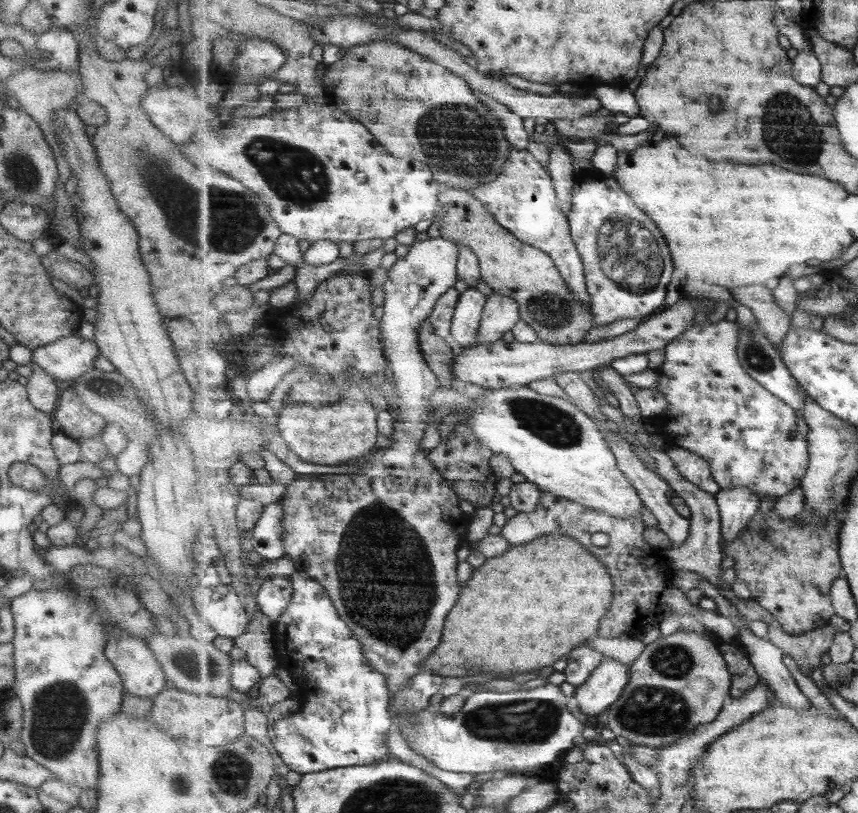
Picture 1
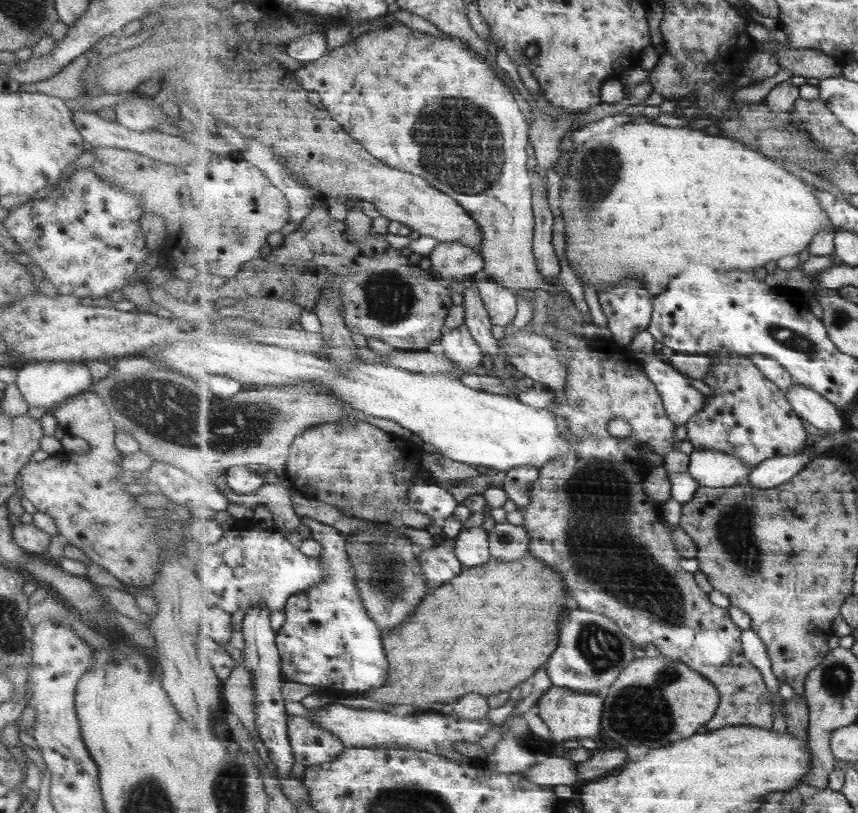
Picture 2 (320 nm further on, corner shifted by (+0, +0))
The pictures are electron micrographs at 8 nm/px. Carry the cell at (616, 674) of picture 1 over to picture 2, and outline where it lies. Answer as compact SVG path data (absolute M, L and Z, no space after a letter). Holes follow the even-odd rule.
M553 686L544 696L538 698L538 716L551 732L552 741L578 740L590 738L595 740L602 731L603 697L591 693L577 693L567 688Z

